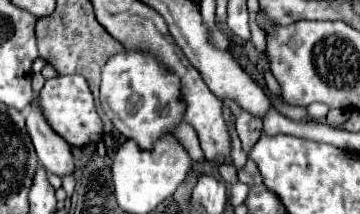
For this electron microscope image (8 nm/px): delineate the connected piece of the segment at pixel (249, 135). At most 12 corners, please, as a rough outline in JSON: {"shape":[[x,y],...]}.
{"shape":[[223,100],[237,114],[237,132],[249,152],[261,138],[263,122],[235,102]]}

